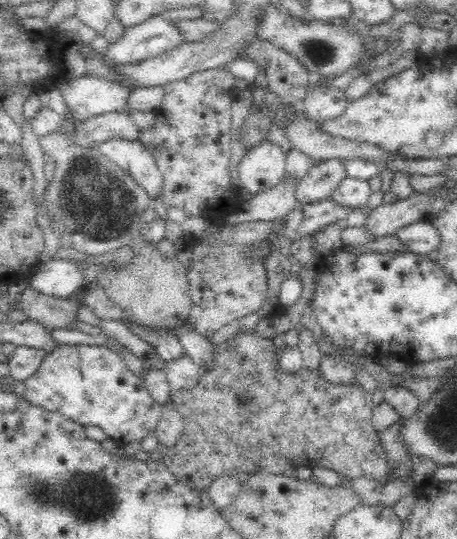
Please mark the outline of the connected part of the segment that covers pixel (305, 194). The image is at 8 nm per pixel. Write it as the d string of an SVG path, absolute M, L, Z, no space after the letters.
M339 159L317 161L296 185L296 202L309 204L331 197L346 177Z

